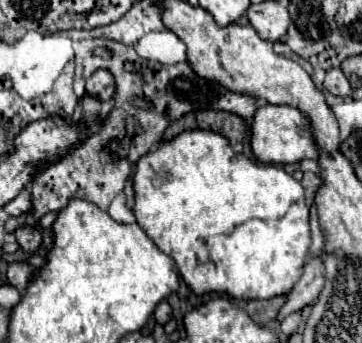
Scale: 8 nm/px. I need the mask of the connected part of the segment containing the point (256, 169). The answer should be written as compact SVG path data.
M194 129L160 143L138 161L134 191L138 225L162 253L174 259L180 277L196 295L226 293L244 301L272 299L286 295L298 283L310 247L308 207L302 185L280 165L254 163L242 153L234 153L222 135Z

